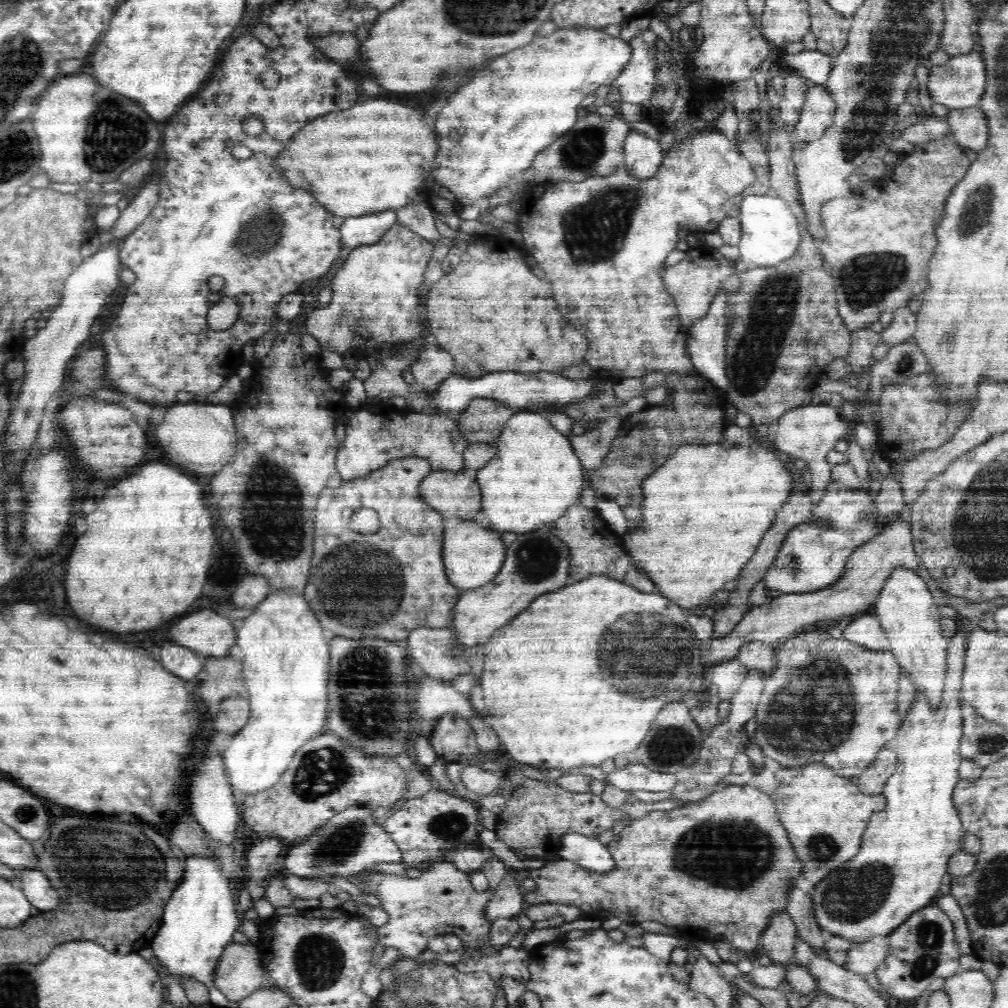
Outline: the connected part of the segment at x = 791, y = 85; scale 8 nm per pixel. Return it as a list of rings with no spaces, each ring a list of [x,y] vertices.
[[[794,72],[786,73],[784,95],[779,102],[779,114],[784,123],[796,126],[796,122],[800,120],[800,112],[804,102],[806,102],[808,86],[813,83],[810,79],[798,76]]]

